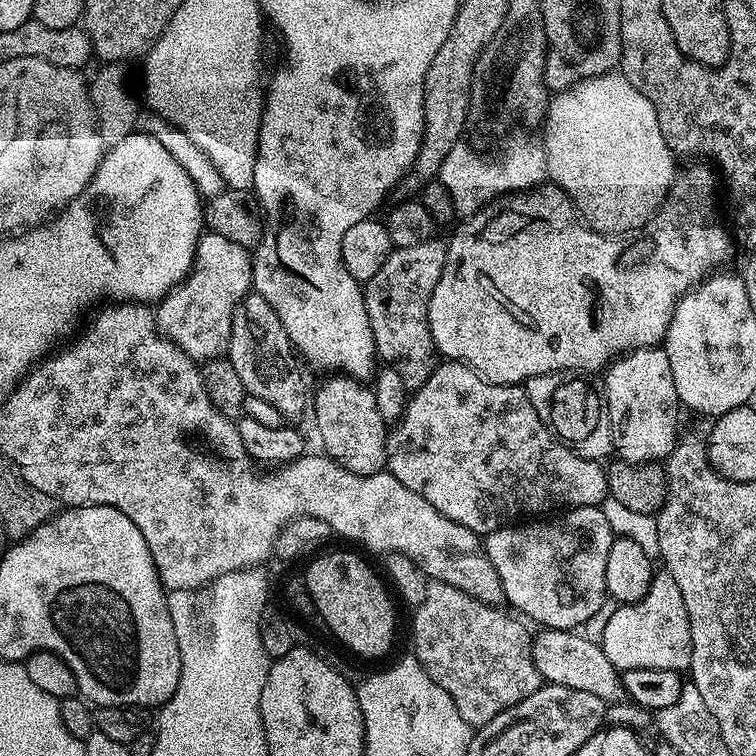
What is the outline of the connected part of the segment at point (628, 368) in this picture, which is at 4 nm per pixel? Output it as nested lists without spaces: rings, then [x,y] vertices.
[[[663,347],[634,348],[613,360],[606,375],[608,377],[602,380],[602,391],[608,398],[615,455],[632,464],[663,461],[678,439],[676,419],[682,413],[670,374],[670,358],[666,358]]]

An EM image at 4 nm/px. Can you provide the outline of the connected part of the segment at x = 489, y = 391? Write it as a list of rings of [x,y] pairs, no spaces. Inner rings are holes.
[[[459,362],[437,363],[434,374],[430,374],[430,378],[426,378],[422,387],[411,393],[405,406],[404,416],[389,431],[386,454],[388,455],[387,471],[391,472],[394,478],[398,478],[398,482],[402,482],[402,486],[414,490],[414,494],[422,494],[422,498],[426,498],[426,502],[430,502],[430,506],[434,506],[434,510],[438,510],[438,514],[446,514],[446,518],[466,526],[471,532],[477,534],[487,534],[505,527],[517,518],[527,517],[524,516],[527,512],[540,512],[543,508],[567,510],[582,506],[600,506],[609,497],[608,474],[605,465],[599,460],[587,460],[585,456],[579,456],[576,452],[570,451],[566,445],[560,443],[553,436],[552,431],[544,425],[542,418],[538,418],[538,410],[534,410],[534,406],[530,406],[530,398],[524,393],[521,385],[489,384],[469,364]]]

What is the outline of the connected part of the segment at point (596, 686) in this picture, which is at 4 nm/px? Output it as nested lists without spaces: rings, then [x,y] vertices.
[[[544,628],[531,637],[534,666],[538,666],[541,681],[558,686],[570,686],[570,690],[587,690],[597,698],[602,698],[605,705],[618,704],[625,699],[624,681],[621,673],[606,658],[603,647],[592,640],[587,640],[576,630],[563,628]]]

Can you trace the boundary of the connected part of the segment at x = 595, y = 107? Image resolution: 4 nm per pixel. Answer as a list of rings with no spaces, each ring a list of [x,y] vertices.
[[[619,71],[586,78],[565,92],[555,93],[548,101],[542,123],[542,143],[551,183],[568,195],[583,223],[593,232],[628,234],[624,232],[640,228],[655,217],[674,183],[677,161],[666,146],[666,138],[662,138],[662,130],[658,130],[654,106]]]

